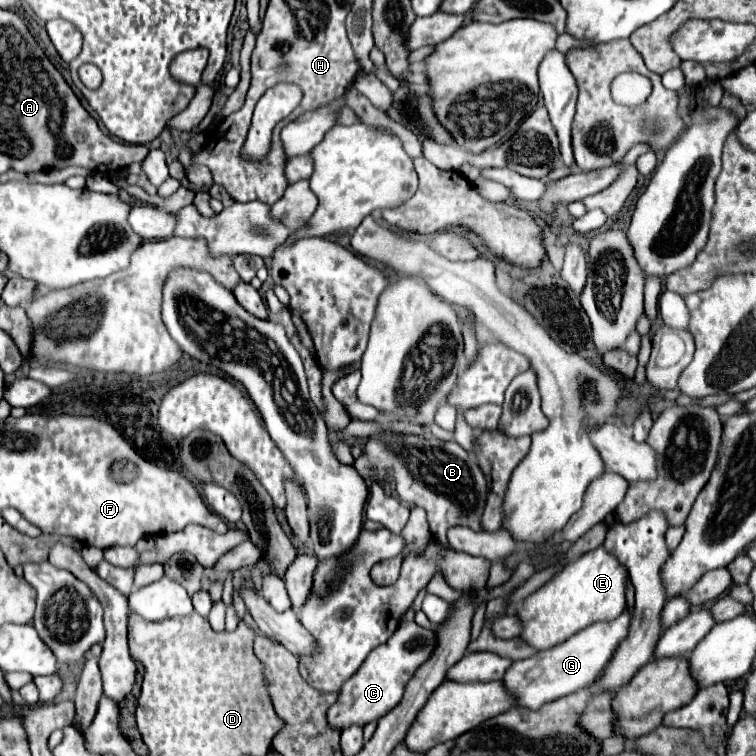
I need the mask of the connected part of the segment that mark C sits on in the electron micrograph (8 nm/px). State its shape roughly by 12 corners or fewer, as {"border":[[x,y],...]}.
{"border":[[402,620],[328,708],[344,730],[382,718],[436,646]]}

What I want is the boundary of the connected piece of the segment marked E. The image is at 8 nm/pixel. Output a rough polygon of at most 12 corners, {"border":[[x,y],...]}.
{"border":[[602,546],[516,612],[548,650],[626,608],[626,568]]}

